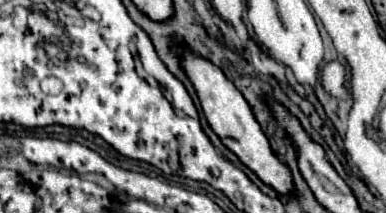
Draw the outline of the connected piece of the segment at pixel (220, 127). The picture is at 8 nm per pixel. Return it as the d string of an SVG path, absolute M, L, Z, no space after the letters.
M187 52L183 56L181 66L185 68L187 76L191 78L197 96L201 100L203 112L207 116L207 122L211 124L211 128L217 132L217 136L221 138L221 142L247 166L251 168L267 186L271 186L275 192L283 194L283 196L293 196L295 194L295 184L293 184L293 176L289 166L273 152L267 136L263 134L259 122L255 120L249 104L245 102L243 94L225 78L225 74L213 66L209 60L199 58L191 52Z

